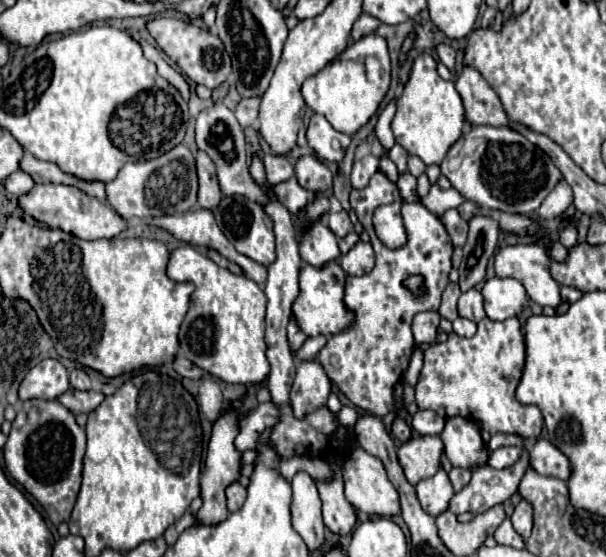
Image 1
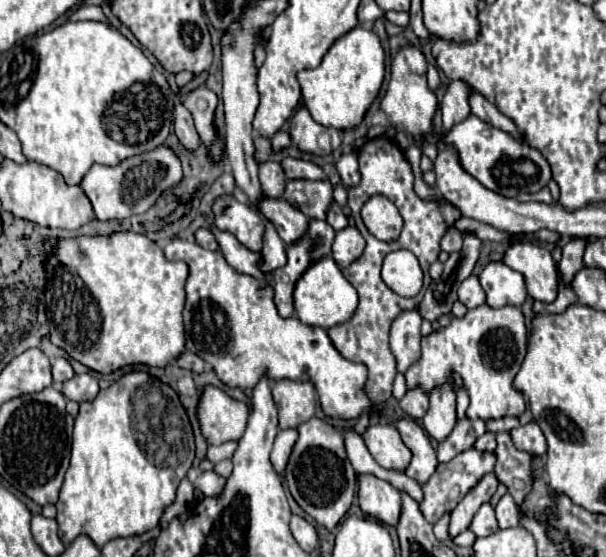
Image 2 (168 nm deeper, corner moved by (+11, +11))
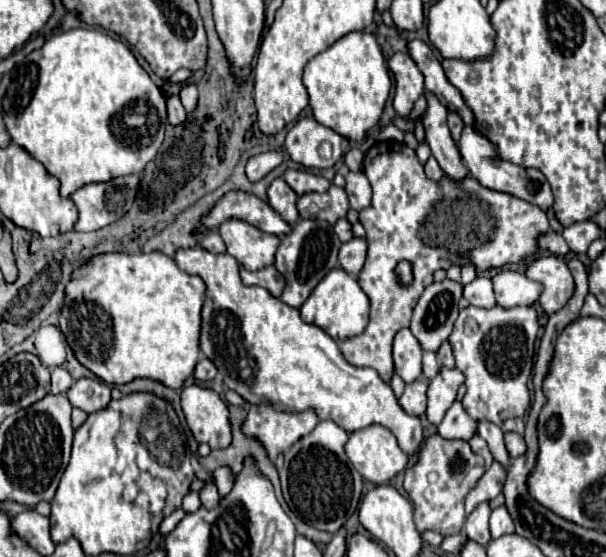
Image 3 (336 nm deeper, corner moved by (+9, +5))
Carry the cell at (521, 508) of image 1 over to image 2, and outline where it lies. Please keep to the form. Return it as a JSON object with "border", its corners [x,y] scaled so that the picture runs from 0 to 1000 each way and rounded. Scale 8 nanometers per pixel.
{"border":[[[840,883],[820,901],[820,908],[817,908],[817,930],[820,930],[823,948],[856,944],[856,912],[853,912],[850,898],[840,890]]]}

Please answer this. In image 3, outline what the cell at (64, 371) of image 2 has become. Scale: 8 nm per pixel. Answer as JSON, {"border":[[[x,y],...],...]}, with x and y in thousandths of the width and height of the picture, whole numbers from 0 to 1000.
{"border":[[[101,657],[84,661],[84,704],[87,707],[111,704],[117,697],[117,689],[120,689],[120,679],[107,661],[101,661]]]}

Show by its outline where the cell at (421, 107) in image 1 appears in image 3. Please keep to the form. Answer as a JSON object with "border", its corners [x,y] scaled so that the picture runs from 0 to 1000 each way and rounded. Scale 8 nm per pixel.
{"border":[[[655,93],[642,104],[642,122],[652,136],[652,172],[649,194],[662,212],[672,212],[698,169],[698,129],[688,122],[682,104],[672,93]]]}

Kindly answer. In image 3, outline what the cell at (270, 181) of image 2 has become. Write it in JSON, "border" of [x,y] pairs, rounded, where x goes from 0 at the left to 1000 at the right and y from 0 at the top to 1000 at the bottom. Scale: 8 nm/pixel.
{"border":[[[454,320],[447,327],[447,334],[441,338],[441,359],[444,359],[447,373],[454,381],[460,381],[477,402],[487,402],[493,395],[493,384],[487,373],[490,348],[474,334],[474,327],[467,320]]]}

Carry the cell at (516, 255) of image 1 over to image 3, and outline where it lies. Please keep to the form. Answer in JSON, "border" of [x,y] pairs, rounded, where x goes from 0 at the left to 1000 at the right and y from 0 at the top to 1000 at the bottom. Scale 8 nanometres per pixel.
{"border":[[[893,460],[883,463],[870,485],[866,496],[896,510],[889,546],[903,564],[913,564],[932,549],[932,542],[946,528],[946,496],[932,474],[929,463],[922,460]]]}

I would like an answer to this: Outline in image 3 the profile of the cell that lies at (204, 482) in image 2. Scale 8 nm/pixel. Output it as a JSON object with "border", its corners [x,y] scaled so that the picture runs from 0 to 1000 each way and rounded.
{"border":[[[342,862],[338,865],[338,873],[328,880],[328,894],[332,894],[332,905],[338,908],[338,912],[355,912],[358,905],[361,905],[361,880],[358,880],[358,869],[355,869],[355,862]]]}

